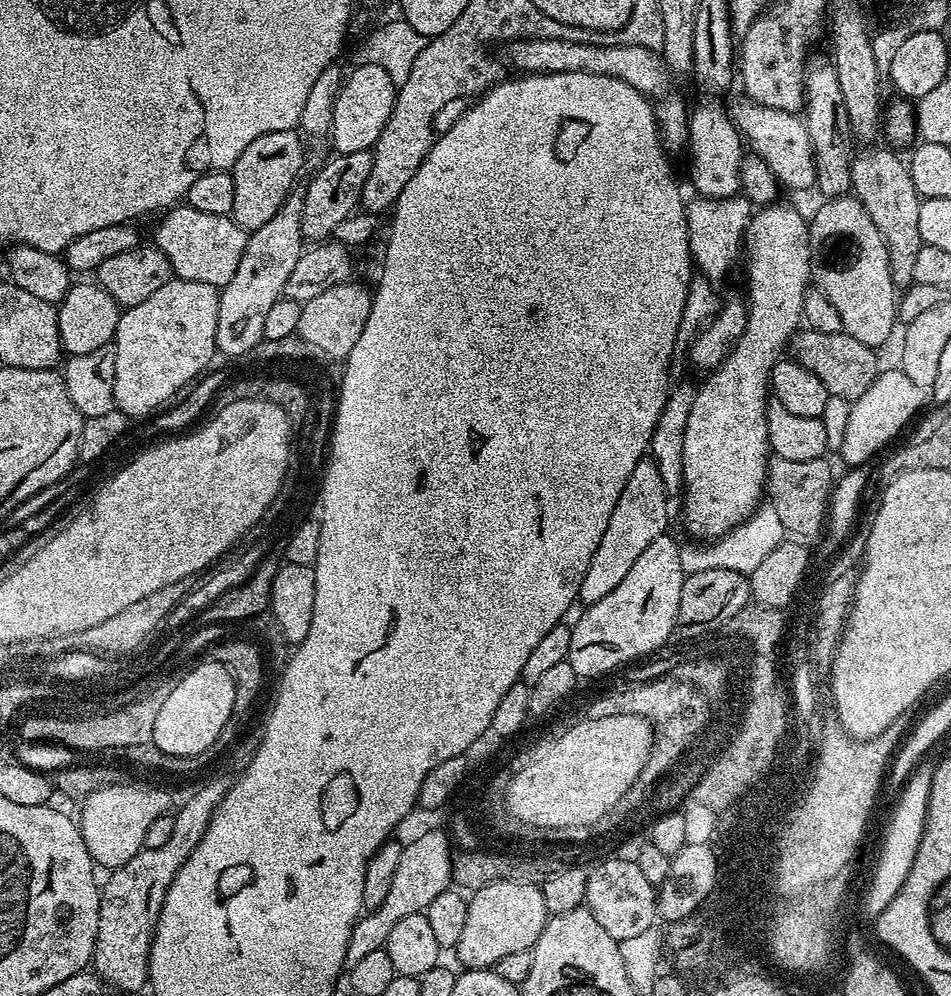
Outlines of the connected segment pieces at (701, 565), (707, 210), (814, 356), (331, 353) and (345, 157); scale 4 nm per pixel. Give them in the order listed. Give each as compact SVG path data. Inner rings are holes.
M764 504L757 507L738 527L732 528L726 535L719 536L711 542L703 543L706 544L704 546L696 546L696 542L692 540L688 544L683 543L680 547L679 561L682 562L686 574L700 573L702 570L730 569L748 576L785 538L785 530L776 511L769 504Z
M737 194L721 200L711 200L705 196L692 198L687 201L686 207L686 234L695 271L713 286L720 286L727 278L728 271L735 264L737 267L744 243L744 231L752 220L754 206L743 194Z
M813 328L797 331L788 341L786 352L791 360L822 380L829 396L837 396L849 402L865 394L878 375L877 353L858 342L858 338L850 338L850 334L845 331L838 334L822 334Z
M355 282L331 286L330 289L315 295L309 301L301 303L302 318L298 318L297 336L324 356L343 362L347 360L350 350L354 350L354 342L358 342L362 329L366 327L366 318L370 318L373 293L368 292Z
M357 150L354 154L332 154L332 157L317 170L308 188L303 189L304 213L301 215L301 234L308 242L324 242L335 233L338 222L342 218L353 215L361 207L360 195L366 186L366 178L370 178L372 154L369 150Z

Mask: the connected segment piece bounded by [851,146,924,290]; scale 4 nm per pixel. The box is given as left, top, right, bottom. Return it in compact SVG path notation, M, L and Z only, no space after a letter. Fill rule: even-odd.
M864 146L853 155L851 191L862 202L866 214L870 214L870 222L878 226L878 234L882 234L882 242L886 242L886 254L890 258L890 278L897 289L903 290L912 283L914 262L918 250L924 245L922 234L918 234L921 199L914 190L907 163L899 160L891 147L878 147Z

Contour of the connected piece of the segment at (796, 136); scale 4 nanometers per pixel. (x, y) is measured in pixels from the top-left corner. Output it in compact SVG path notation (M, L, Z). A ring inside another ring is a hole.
M739 98L730 104L730 115L739 130L743 143L750 147L751 155L757 156L770 166L774 178L784 187L815 189L815 164L812 157L810 134L797 113L774 110L747 98Z

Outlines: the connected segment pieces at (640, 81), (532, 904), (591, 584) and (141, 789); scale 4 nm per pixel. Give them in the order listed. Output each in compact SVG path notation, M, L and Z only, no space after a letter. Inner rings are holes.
M518 40L511 45L508 60L520 74L537 72L589 72L599 76L618 78L634 90L649 98L656 98L665 91L670 79L667 64L657 53L642 46L626 46L615 42L608 44L588 44L579 40Z
M503 880L471 893L466 910L466 926L458 938L454 955L465 969L491 969L506 954L531 950L550 917L539 887Z
M651 458L640 460L630 478L626 478L626 486L622 486L618 506L614 506L614 514L610 514L610 526L606 526L606 534L602 534L602 542L598 542L598 550L594 550L594 558L590 558L590 567L582 577L578 597L581 605L587 606L606 598L606 594L615 590L622 578L626 578L630 566L634 566L642 555L642 550L646 550L654 538L669 531L668 499L670 493L663 485L655 461Z
M127 782L122 785L103 787L90 793L81 803L83 810L80 816L78 815L80 832L86 842L87 852L97 866L115 870L125 865L144 847L150 824L172 810L170 809L172 796L168 791L132 784Z

